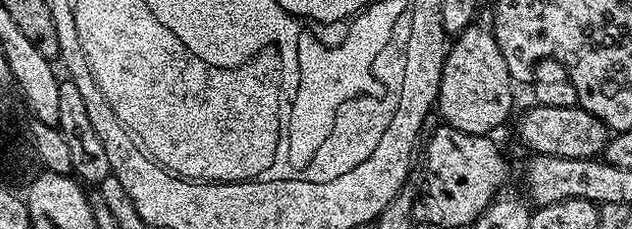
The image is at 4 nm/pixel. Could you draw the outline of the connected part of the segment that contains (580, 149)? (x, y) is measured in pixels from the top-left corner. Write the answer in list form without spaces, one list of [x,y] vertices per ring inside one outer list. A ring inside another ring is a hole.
[[[536,104],[531,106],[520,116],[520,140],[529,148],[529,153],[538,155],[538,156],[557,156],[558,158],[586,158],[587,160],[599,157],[603,153],[604,147],[609,142],[610,139],[610,130],[604,125],[598,118],[594,118],[594,114],[590,114],[587,108],[581,108],[579,106],[544,106]]]

